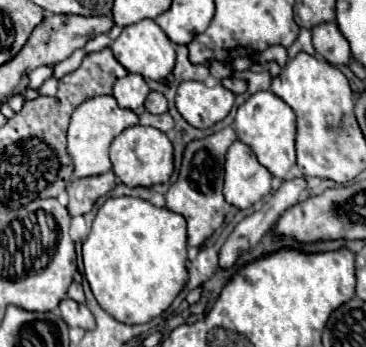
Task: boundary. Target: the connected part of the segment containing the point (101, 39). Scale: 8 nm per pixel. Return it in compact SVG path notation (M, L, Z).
M97 34L85 44L85 52L99 52L99 50L107 48L109 44L111 44L111 40L109 40L107 34Z

